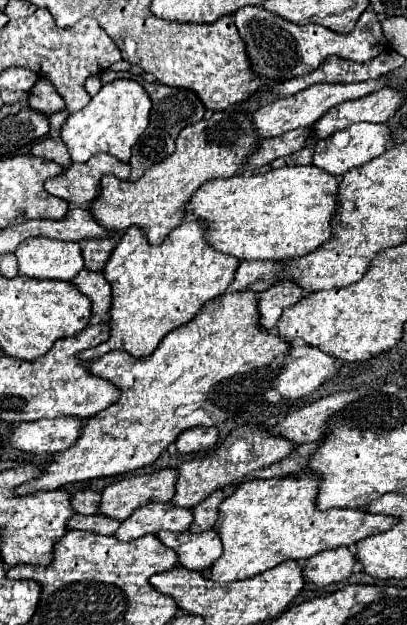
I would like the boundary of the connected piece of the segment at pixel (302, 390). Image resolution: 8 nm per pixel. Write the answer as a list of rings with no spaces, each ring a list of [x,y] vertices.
[[[302,343],[292,347],[282,373],[274,381],[274,389],[286,399],[300,399],[336,375],[336,357]]]

